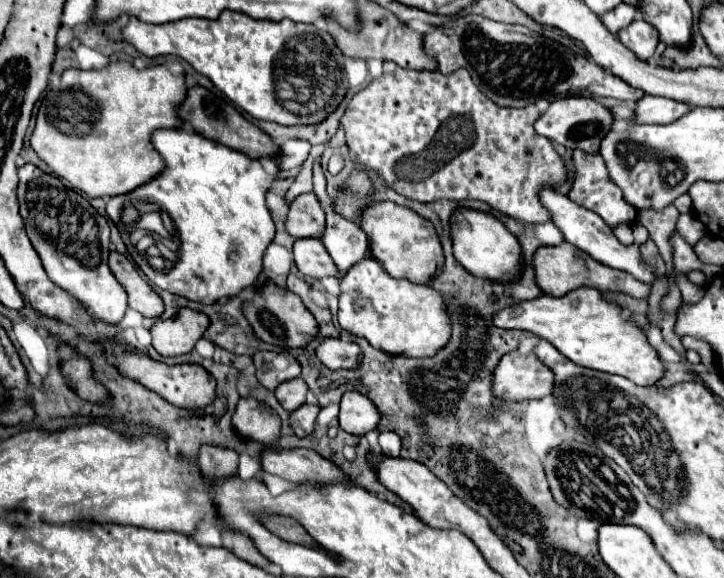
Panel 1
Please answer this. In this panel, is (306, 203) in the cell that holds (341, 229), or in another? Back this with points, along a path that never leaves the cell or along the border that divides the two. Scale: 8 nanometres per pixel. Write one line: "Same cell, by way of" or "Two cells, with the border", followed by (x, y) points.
Two cells, with the border (313, 192), (317, 195), (320, 205), (323, 207), (324, 213), (326, 214), (324, 234), (321, 239)

